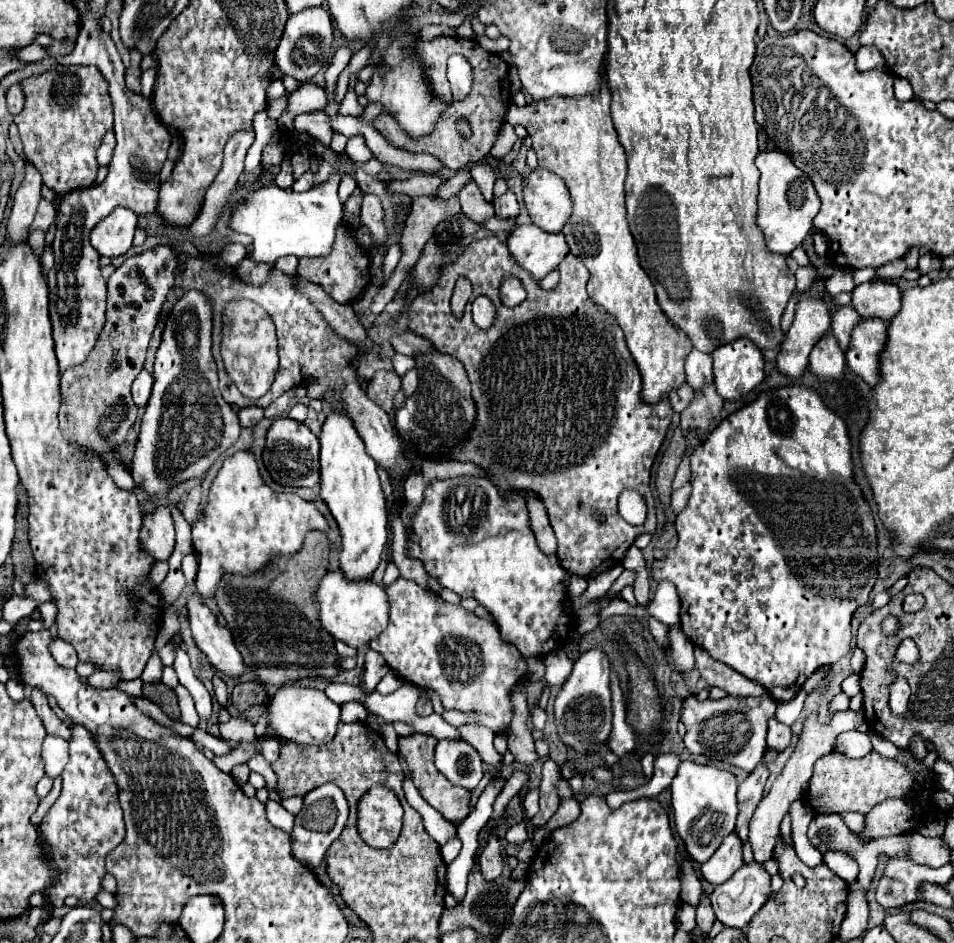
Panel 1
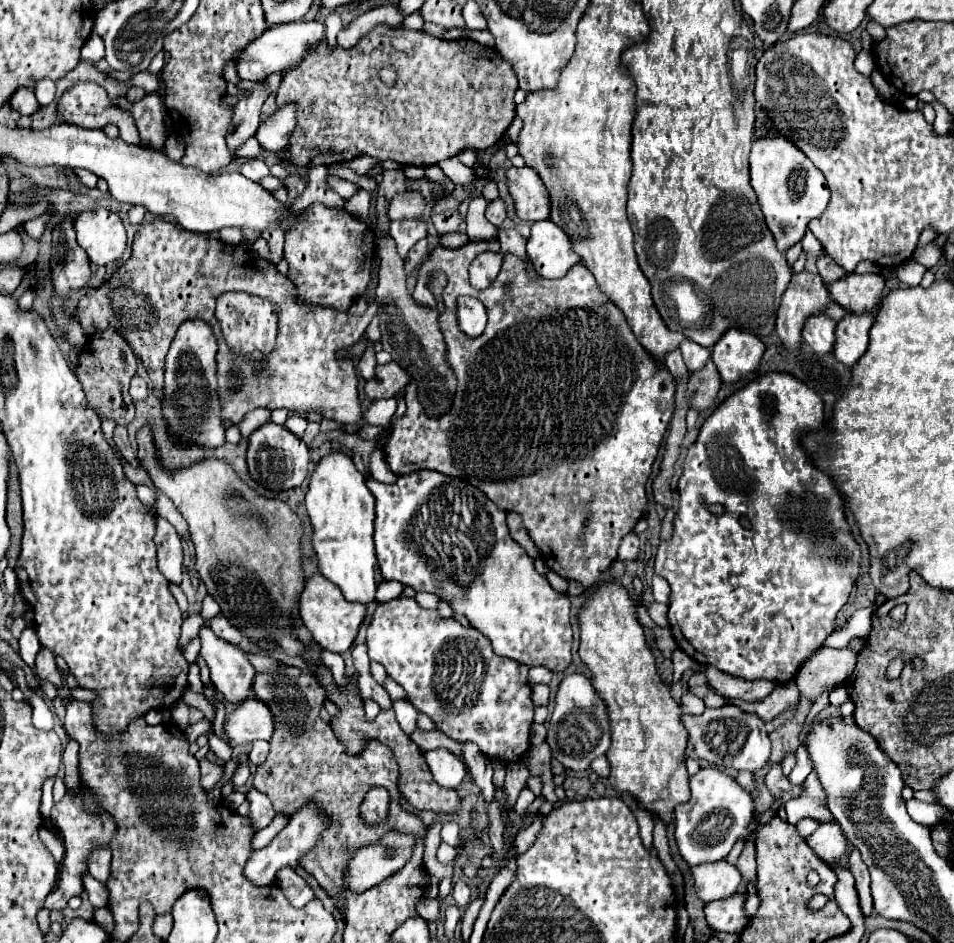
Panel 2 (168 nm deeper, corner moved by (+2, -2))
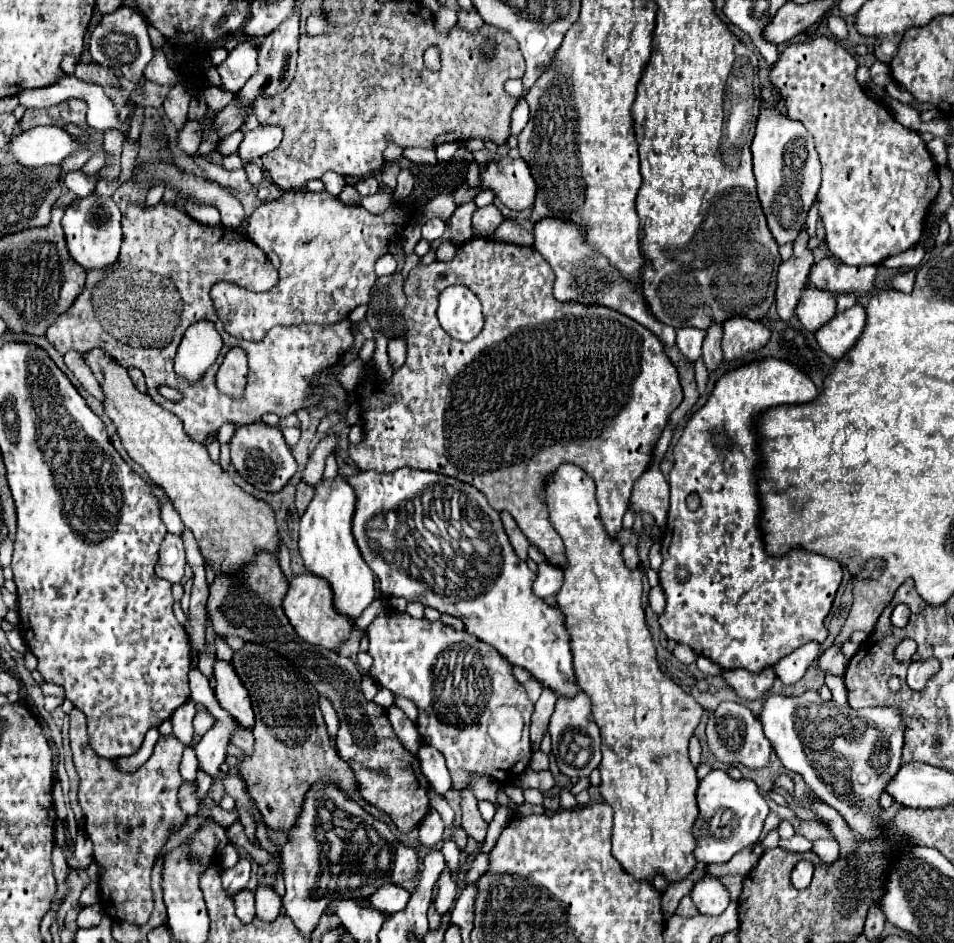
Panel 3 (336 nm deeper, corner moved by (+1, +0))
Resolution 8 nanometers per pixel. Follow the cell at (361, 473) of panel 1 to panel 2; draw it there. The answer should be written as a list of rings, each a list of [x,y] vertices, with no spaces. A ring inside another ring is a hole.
[[[329,453],[311,475],[305,495],[307,515],[313,527],[311,545],[317,555],[319,573],[335,583],[351,603],[371,603],[375,599],[375,551],[373,551],[373,495],[365,487],[365,477],[345,453]]]

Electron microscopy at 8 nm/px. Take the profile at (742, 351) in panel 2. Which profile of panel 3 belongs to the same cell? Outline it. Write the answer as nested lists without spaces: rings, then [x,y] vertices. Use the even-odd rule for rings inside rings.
[[[732,317],[722,327],[724,327],[722,337],[724,361],[734,361],[748,353],[756,353],[770,339],[770,331],[760,321],[750,321],[746,317]]]

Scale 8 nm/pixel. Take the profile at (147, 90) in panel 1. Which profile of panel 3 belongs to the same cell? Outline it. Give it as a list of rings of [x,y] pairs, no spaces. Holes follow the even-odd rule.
[[[154,49],[152,63],[149,63],[146,67],[144,79],[152,81],[152,83],[158,83],[158,85],[168,85],[168,87],[174,87],[180,81],[178,75],[170,69],[165,54],[157,49]]]

